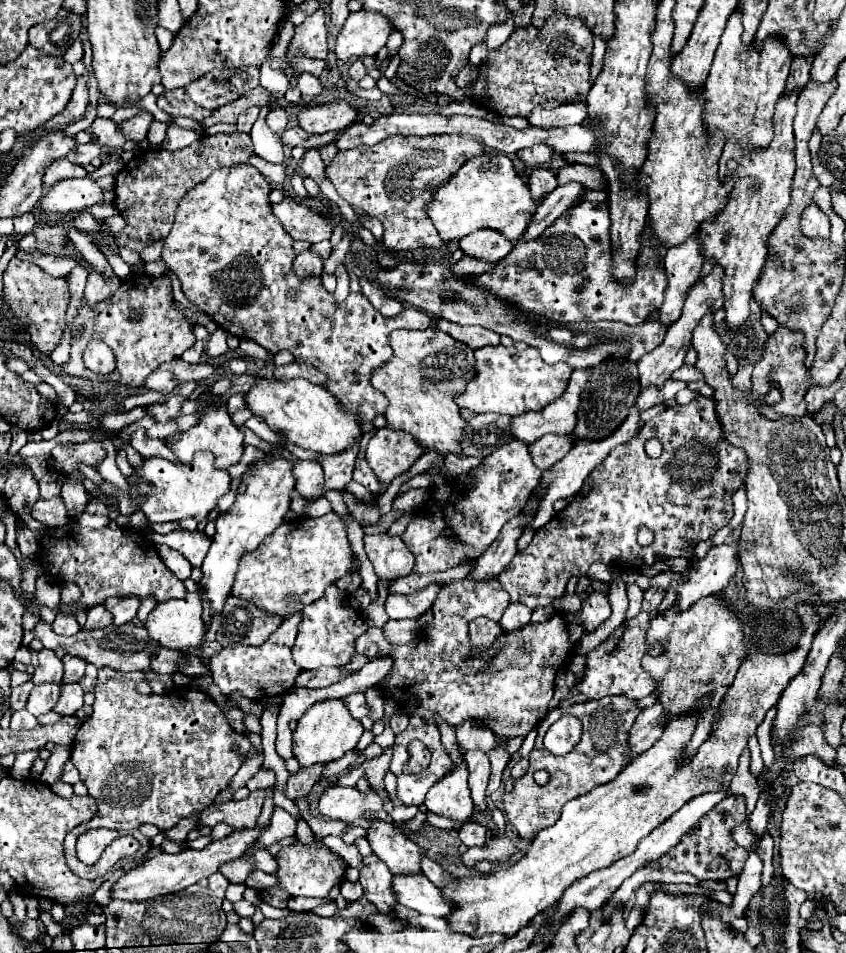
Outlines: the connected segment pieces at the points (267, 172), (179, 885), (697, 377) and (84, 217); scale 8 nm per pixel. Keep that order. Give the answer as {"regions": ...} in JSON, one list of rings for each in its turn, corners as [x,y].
{"regions":[[[[256,155],[249,159],[249,164],[256,167],[269,182],[282,183],[286,178],[285,167],[282,164],[269,163]]],[[[255,825],[255,827],[245,827],[237,829],[231,835],[209,843],[205,849],[185,849],[177,855],[157,855],[145,861],[141,867],[135,867],[127,871],[111,889],[111,899],[125,899],[125,901],[143,901],[143,899],[153,899],[157,895],[167,895],[167,893],[177,893],[187,889],[189,885],[195,885],[199,879],[207,879],[209,875],[217,873],[223,863],[229,863],[233,859],[239,859],[259,837],[261,833],[269,829],[269,825]]],[[[683,365],[679,371],[675,371],[671,375],[671,379],[679,379],[679,381],[685,381],[685,383],[689,383],[689,381],[703,381],[705,383],[703,373],[699,373],[699,369],[695,365]]],[[[81,209],[73,219],[73,227],[79,231],[89,231],[91,235],[95,235],[101,229],[101,219],[93,219],[87,209]]]]}

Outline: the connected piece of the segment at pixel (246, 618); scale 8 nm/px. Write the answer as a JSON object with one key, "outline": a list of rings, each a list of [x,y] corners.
{"outline":[[[231,595],[223,607],[223,625],[217,631],[217,641],[221,647],[263,645],[281,623],[283,617],[275,617],[275,613],[263,613],[263,609],[251,605],[251,601]]]}

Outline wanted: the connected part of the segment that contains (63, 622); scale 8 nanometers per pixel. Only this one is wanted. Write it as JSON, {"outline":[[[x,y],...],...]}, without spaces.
{"outline":[[[57,613],[55,621],[53,621],[53,631],[55,631],[55,633],[59,633],[59,635],[75,635],[79,629],[81,629],[81,627],[79,627],[79,623],[75,621],[75,617]]]}

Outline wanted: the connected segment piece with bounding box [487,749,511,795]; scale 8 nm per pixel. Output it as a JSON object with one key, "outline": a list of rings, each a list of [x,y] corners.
{"outline":[[[491,749],[491,751],[489,751],[489,757],[491,757],[491,781],[489,781],[489,787],[487,787],[487,795],[491,795],[491,793],[501,785],[503,769],[505,769],[505,765],[507,765],[509,759],[511,759],[507,753],[497,751],[497,749]]]}

